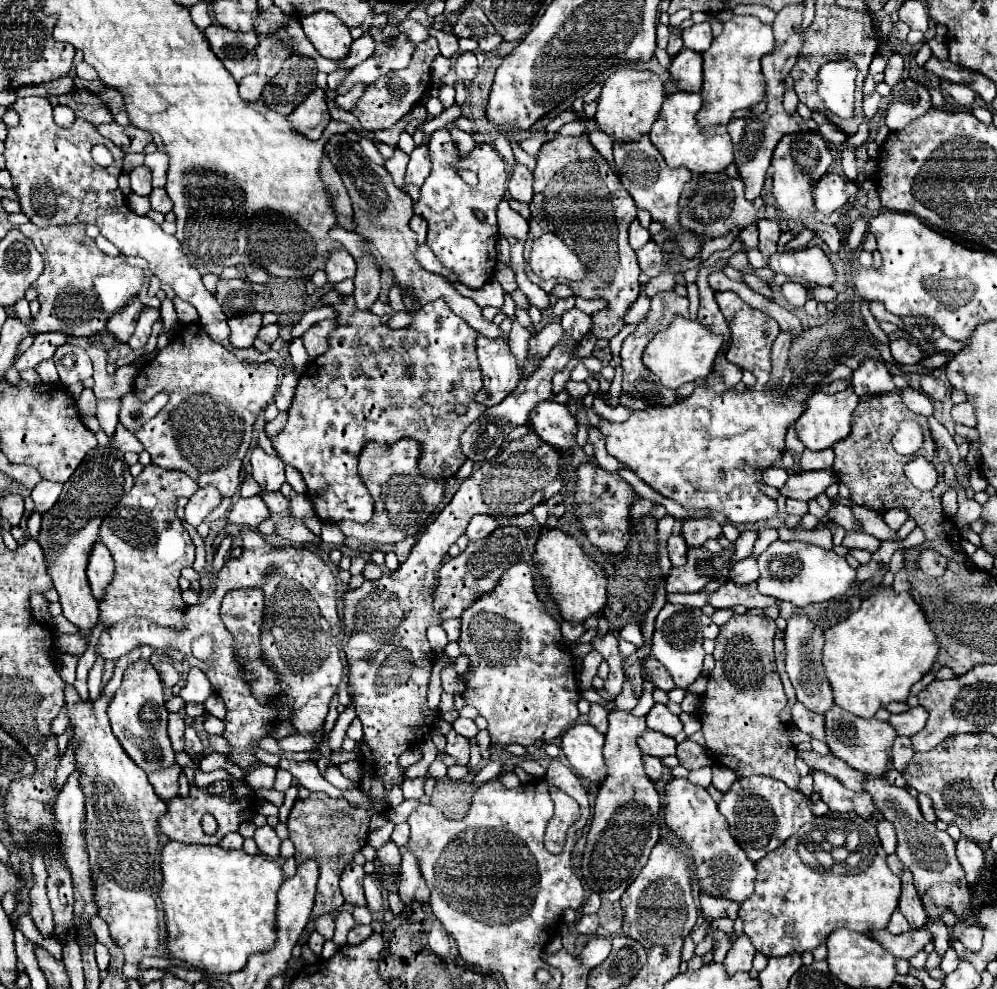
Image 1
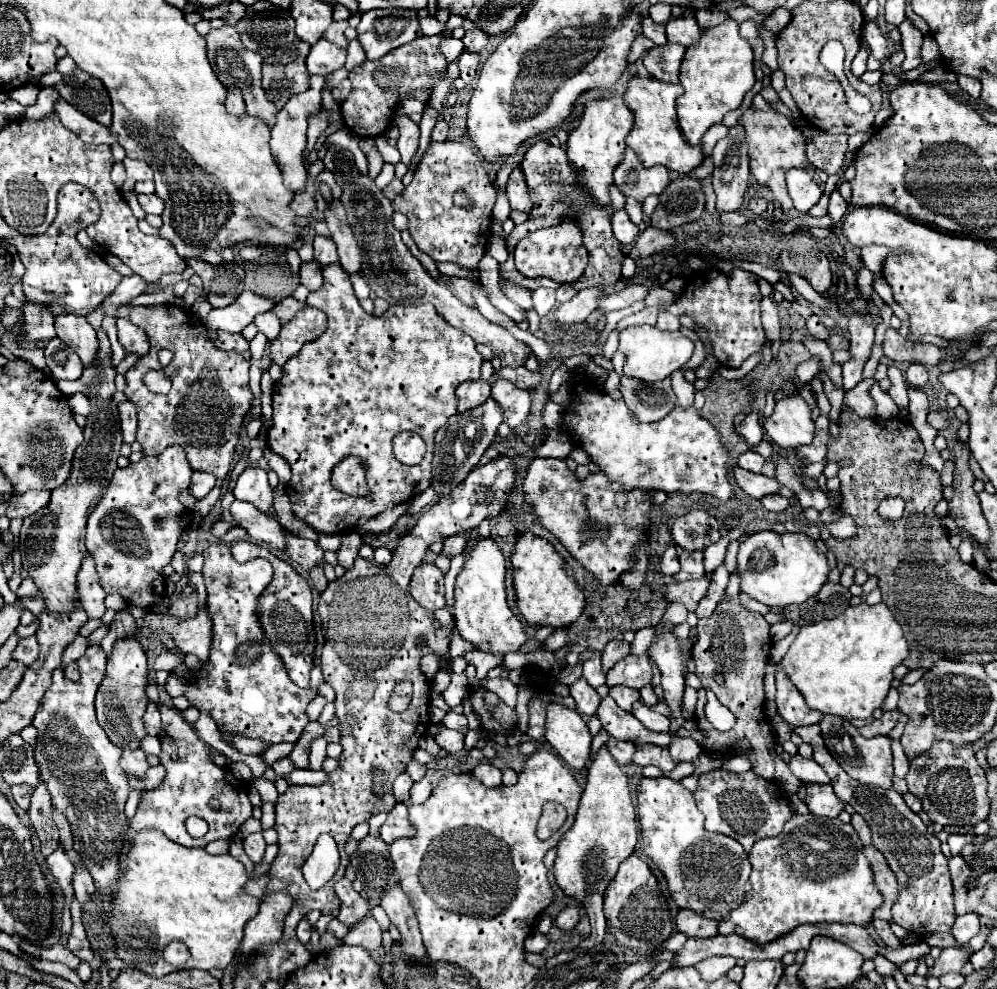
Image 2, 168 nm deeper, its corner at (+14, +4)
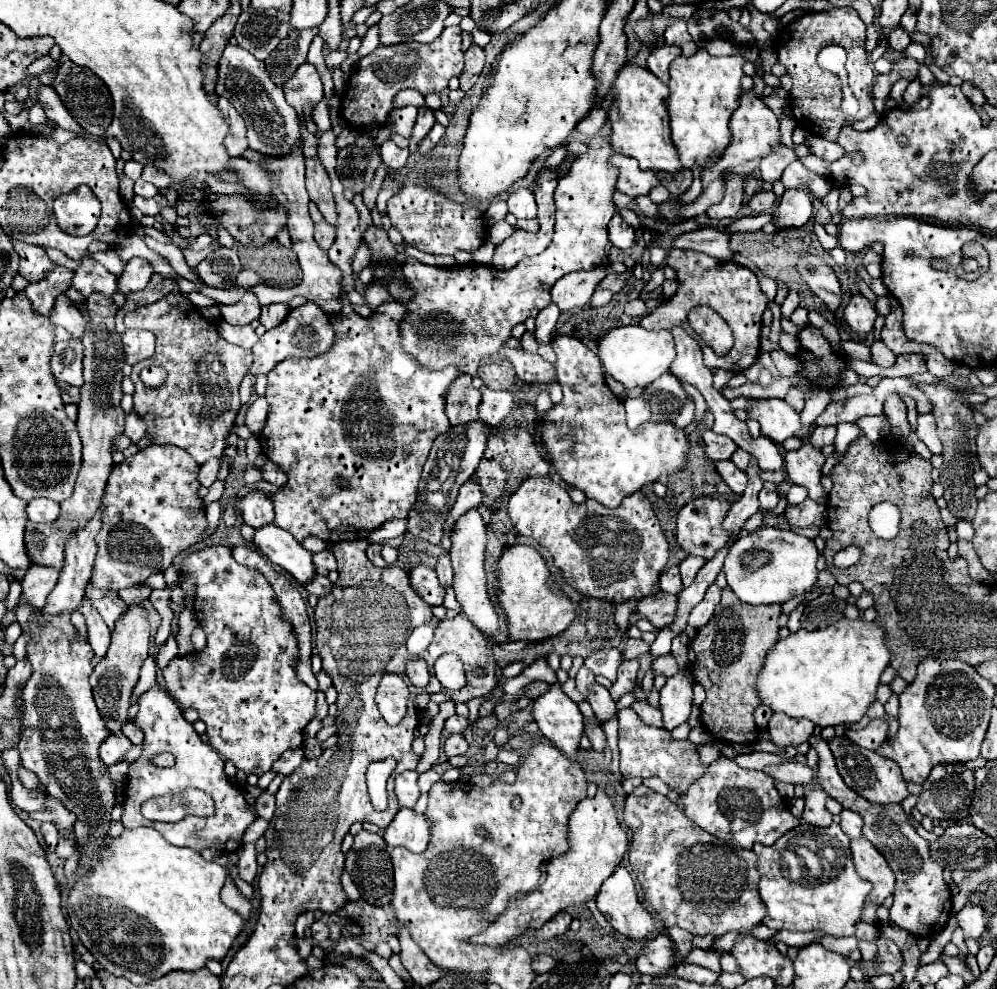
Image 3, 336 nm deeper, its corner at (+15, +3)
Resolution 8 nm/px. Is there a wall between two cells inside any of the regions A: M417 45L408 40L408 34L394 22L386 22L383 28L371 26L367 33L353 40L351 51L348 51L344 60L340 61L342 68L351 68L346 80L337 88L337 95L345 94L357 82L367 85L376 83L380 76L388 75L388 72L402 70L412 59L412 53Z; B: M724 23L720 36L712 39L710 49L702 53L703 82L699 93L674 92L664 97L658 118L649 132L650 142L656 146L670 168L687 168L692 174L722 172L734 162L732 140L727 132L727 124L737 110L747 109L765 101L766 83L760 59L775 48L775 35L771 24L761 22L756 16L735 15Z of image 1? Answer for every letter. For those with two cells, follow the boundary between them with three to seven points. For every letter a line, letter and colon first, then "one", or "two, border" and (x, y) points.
A: two, border (367, 32), (374, 44), (374, 50), (352, 69)
B: two, border (699, 93), (701, 106), (695, 113), (695, 120), (704, 127), (716, 124), (726, 125)

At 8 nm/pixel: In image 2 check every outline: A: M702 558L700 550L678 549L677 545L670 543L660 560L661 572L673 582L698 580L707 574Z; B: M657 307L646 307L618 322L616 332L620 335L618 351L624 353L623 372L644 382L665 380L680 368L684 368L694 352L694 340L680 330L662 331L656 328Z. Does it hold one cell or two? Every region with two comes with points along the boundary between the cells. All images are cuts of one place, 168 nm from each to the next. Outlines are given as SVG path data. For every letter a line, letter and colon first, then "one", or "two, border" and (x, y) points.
A: two, border (678, 549), (679, 568), (670, 578)
B: two, border (654, 325), (631, 325), (619, 334)

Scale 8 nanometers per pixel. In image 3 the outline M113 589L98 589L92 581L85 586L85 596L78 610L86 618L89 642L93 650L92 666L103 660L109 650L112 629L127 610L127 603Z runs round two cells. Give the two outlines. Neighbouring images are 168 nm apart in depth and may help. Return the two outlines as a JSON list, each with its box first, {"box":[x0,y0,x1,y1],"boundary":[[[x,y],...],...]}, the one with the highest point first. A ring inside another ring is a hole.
[{"box":[84,581,128,630],"boundary":[[[92,581],[85,586],[84,598],[89,599],[94,610],[101,614],[103,622],[110,630],[114,629],[117,620],[123,616],[128,606],[117,594],[118,592],[113,589],[98,589]]]},{"box":[78,598,112,666],"boundary":[[[83,598],[83,601],[79,604],[78,610],[86,618],[88,628],[86,641],[89,642],[94,654],[91,664],[92,666],[96,666],[99,661],[104,659],[109,650],[112,630],[105,625],[101,614],[99,614],[97,610],[94,610],[89,599]]]}]

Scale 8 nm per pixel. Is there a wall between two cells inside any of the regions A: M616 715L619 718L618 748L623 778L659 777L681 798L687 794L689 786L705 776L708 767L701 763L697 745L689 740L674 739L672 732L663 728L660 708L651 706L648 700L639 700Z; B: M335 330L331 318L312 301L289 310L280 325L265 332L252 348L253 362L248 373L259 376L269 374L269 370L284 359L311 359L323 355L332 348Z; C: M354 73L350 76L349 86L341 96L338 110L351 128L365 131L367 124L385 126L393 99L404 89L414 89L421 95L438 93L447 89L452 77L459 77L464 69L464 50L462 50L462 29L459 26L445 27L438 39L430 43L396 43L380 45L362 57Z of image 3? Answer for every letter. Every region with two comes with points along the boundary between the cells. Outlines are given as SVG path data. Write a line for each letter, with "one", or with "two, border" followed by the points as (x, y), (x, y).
A: two, border (630, 708), (647, 724), (662, 728)
B: one
C: one

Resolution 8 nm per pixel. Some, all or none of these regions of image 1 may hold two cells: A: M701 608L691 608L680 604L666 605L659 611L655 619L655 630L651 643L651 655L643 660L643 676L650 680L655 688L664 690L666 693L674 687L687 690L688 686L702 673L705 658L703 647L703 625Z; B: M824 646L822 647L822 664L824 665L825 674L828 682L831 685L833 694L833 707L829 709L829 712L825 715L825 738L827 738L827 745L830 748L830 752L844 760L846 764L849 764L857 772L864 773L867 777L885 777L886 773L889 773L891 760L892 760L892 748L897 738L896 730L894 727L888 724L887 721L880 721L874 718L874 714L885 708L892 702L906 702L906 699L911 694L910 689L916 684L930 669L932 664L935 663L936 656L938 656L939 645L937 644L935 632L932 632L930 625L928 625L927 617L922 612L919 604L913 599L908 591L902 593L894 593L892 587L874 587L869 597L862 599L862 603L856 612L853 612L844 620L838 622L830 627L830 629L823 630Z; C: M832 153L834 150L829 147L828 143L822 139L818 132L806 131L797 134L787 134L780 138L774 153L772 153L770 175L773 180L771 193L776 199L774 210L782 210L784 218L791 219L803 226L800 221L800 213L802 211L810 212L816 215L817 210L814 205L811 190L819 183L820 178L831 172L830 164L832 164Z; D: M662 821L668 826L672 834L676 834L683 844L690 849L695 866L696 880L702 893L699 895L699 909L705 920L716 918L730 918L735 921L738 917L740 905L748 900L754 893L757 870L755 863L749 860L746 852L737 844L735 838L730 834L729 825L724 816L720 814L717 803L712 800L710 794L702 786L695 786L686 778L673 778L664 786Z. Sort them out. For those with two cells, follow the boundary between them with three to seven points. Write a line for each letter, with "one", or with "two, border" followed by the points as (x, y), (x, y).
A: two, border (651, 656), (655, 657), (667, 669), (668, 675), (676, 686)
B: two, border (833, 705), (835, 704), (860, 717), (873, 717)
C: one
D: two, border (702, 893), (706, 892), (712, 896), (731, 899), (740, 904)

